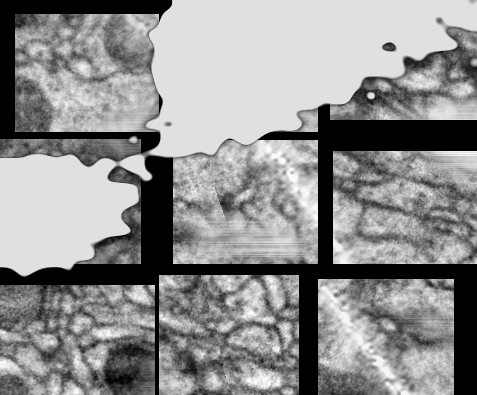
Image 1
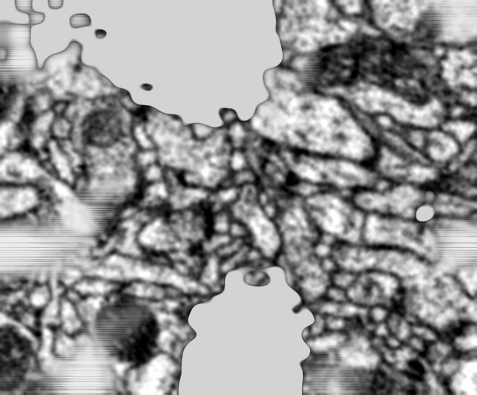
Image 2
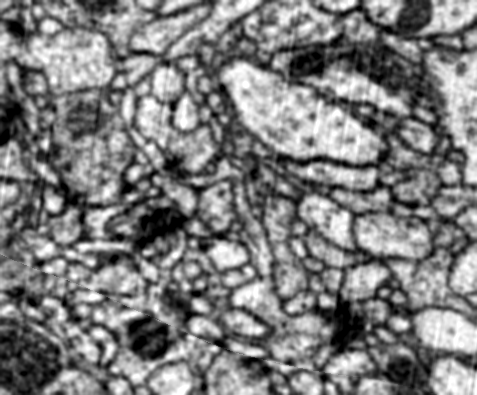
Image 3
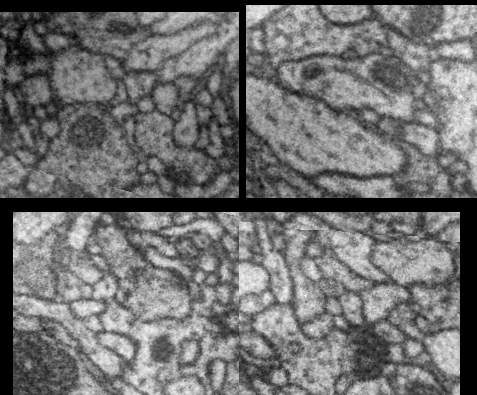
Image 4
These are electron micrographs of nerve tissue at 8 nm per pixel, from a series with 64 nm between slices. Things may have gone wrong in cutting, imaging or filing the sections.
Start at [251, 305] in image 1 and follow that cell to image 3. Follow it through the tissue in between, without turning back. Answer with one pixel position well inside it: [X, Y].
[294, 340]

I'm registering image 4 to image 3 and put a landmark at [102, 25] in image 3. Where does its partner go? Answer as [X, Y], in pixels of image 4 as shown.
[103, 39]

